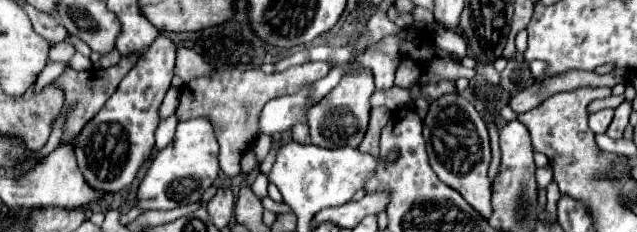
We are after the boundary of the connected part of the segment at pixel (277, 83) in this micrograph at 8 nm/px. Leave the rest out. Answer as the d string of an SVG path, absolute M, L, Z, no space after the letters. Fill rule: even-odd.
M314 61L304 63L298 67L290 67L282 73L266 75L260 69L250 71L218 71L212 77L200 77L192 79L188 85L182 85L180 91L180 105L178 105L178 121L198 119L204 117L212 123L214 135L220 145L220 169L226 177L238 177L240 171L240 157L250 147L250 143L258 137L258 115L266 101L280 97L280 95L292 95L298 93L302 87L310 85L312 81L318 81L330 71L330 65L326 61Z

